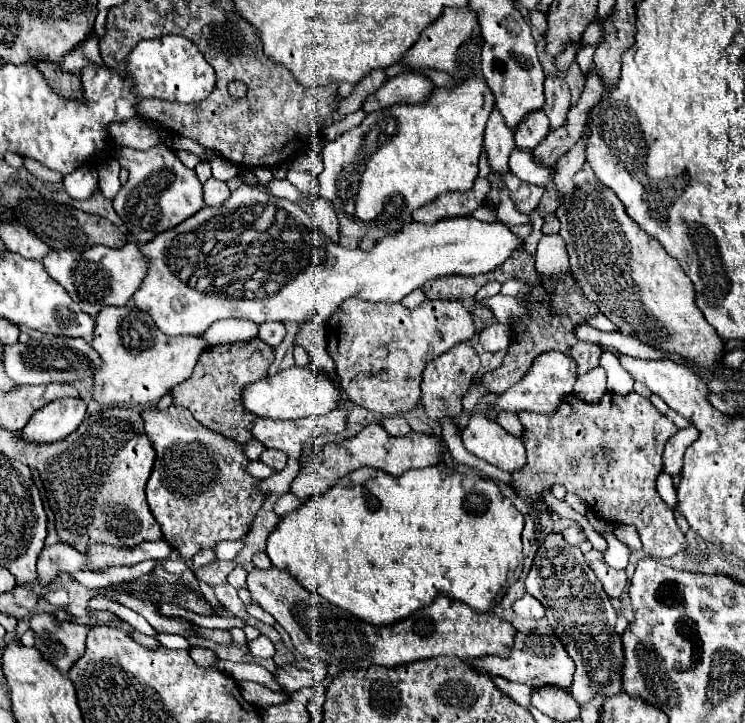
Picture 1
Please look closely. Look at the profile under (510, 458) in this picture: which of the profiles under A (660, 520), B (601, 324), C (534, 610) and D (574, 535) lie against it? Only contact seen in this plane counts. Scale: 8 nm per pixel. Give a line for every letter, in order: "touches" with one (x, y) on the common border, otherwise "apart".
A: touches (525, 454)
B: apart
C: apart
D: apart

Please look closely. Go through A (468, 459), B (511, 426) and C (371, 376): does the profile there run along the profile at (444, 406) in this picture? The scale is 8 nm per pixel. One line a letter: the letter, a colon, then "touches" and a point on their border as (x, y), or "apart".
A: touches (448, 418)
B: apart
C: touches (433, 359)

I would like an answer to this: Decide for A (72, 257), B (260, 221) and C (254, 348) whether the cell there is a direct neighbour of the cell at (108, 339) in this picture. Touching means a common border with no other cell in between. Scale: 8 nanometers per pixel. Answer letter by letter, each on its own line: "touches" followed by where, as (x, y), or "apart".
A: touches (111, 305)
B: touches (158, 327)
C: touches (192, 370)

